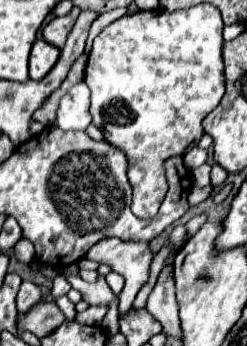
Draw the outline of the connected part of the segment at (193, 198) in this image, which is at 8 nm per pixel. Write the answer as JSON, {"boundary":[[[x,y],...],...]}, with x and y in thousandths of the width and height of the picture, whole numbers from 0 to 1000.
{"boundary":[[[826,538],[826,543],[777,543],[769,561],[761,561],[761,590],[769,595],[794,595],[810,584],[826,584],[858,555],[858,538]]]}

